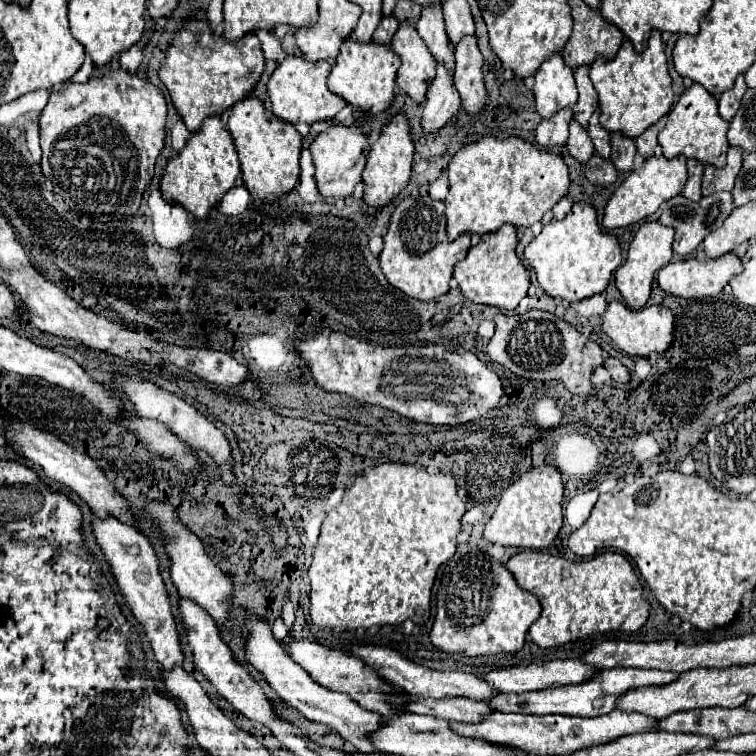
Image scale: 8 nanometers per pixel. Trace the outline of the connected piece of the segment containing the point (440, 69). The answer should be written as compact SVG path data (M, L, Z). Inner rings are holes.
M438 63L436 77L428 87L426 105L422 111L424 131L432 133L442 129L458 109L460 109L460 93L456 91L454 75L444 67L444 63Z

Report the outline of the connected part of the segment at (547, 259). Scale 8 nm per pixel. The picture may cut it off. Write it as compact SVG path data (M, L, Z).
M574 203L564 219L552 219L542 227L542 233L524 249L524 257L548 295L574 303L608 287L612 273L622 263L622 249L616 235L600 227L596 209L590 203Z

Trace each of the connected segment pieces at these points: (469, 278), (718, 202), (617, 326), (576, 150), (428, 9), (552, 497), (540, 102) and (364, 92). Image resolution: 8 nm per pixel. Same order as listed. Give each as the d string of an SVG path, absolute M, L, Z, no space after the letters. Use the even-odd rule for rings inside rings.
M508 223L498 231L484 235L476 247L470 247L466 259L456 263L454 277L464 297L468 297L474 303L486 303L504 309L518 307L520 299L526 295L530 285L530 269L526 269L516 255L516 245L518 245L516 235L518 235L516 227Z
M716 191L716 193L708 195L708 197L702 197L702 201L698 201L698 203L686 199L684 195L676 195L668 203L664 203L664 209L662 209L662 215L660 215L658 221L676 229L674 253L684 257L684 255L692 253L704 241L704 237L708 233L718 229L732 211L734 211L734 199L732 199L730 191Z
M618 301L608 303L602 315L604 333L630 357L648 357L652 351L666 351L672 343L674 317L664 305L648 305L642 309L630 309Z
M574 117L570 121L570 137L566 141L566 147L580 163L586 163L594 153L594 143L592 143L588 131Z
M432 1L430 5L424 5L422 7L422 15L420 15L420 19L418 19L418 33L420 33L420 37L426 41L426 45L428 45L428 49L432 51L432 55L434 55L434 59L444 59L444 63L448 63L448 69L450 69L450 65L454 65L454 55L452 55L452 51L448 51L448 35L446 35L446 27L444 27L444 15L442 15L442 9L440 9L442 5L440 3L436 3L436 1Z
M540 465L526 471L516 483L512 483L498 501L492 519L486 523L484 539L500 543L504 547L544 549L548 547L562 527L562 475L554 465Z
M562 53L550 55L534 73L534 99L536 111L542 119L552 117L564 107L574 107L578 91L574 85L574 69L562 59Z
M348 37L340 53L336 57L336 65L328 75L328 87L330 91L342 95L356 111L364 113L380 113L386 107L390 107L394 95L396 95L396 71L400 67L398 55L392 51L386 43L374 43L372 39L368 43L362 43L354 37Z

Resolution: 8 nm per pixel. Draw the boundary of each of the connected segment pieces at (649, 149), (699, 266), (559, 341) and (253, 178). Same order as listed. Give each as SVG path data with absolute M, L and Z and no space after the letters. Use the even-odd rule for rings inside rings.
M652 125L652 127L648 127L642 135L636 137L636 147L638 147L638 153L640 153L642 157L654 155L654 147L658 145L656 135L658 135L658 129Z
M730 251L718 259L696 259L696 257L690 257L690 259L684 259L684 261L674 261L674 263L668 263L666 267L662 267L658 271L658 285L666 291L666 293L672 293L676 297L684 297L684 299L702 299L702 297L714 297L718 295L726 285L728 281L742 271L742 261L740 257Z
M532 309L522 315L496 315L496 333L486 351L494 363L504 365L512 373L538 381L560 381L574 395L590 395L590 375L594 367L602 365L602 349L578 333L570 323L554 313Z
M248 95L232 107L226 127L236 143L240 167L244 173L244 185L254 199L274 201L276 197L294 189L300 177L298 157L302 151L302 137L294 125L278 119L256 95Z

